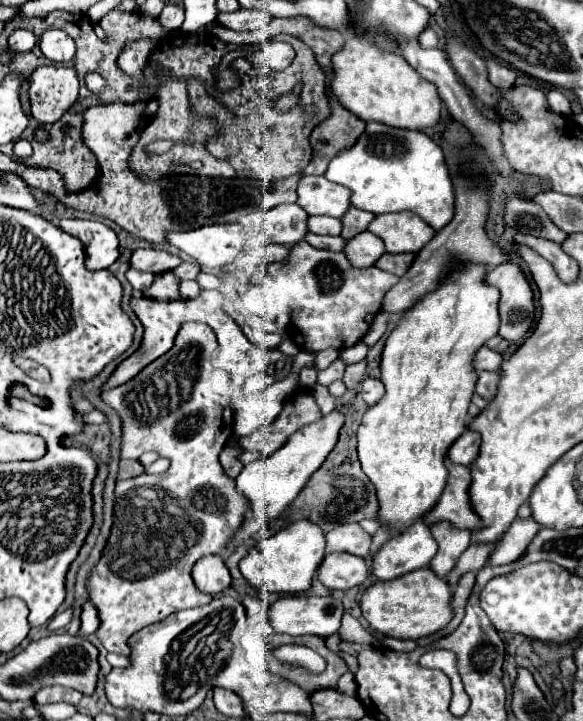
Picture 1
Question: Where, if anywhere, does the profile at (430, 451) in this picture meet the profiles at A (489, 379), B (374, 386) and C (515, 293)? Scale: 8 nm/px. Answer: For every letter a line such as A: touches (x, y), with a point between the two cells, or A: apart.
A: touches (476, 380)
B: touches (384, 392)
C: touches (498, 299)

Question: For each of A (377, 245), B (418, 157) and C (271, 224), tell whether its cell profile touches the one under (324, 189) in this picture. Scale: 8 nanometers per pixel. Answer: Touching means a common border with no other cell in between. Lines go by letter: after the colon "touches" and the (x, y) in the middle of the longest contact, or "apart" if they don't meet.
A: apart
B: touches (342, 186)
C: touches (303, 208)

